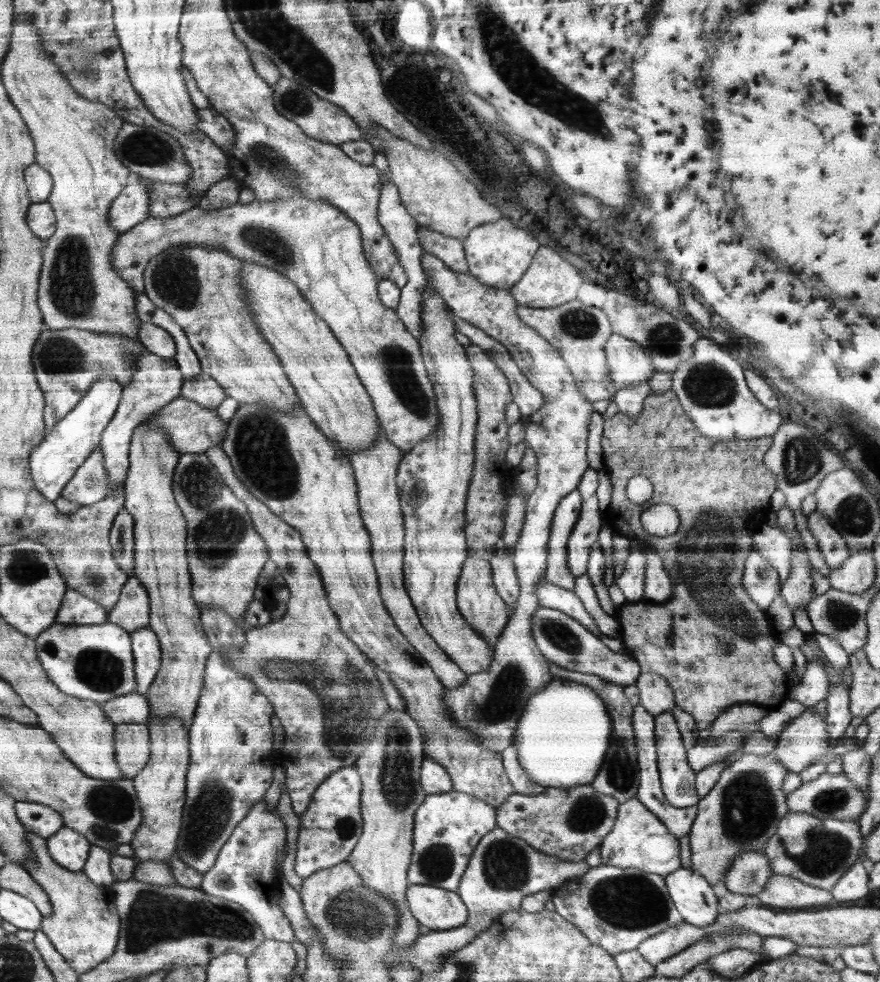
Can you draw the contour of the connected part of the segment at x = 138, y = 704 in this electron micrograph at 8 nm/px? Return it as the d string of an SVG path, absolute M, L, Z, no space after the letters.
M132 691L107 700L101 704L102 710L114 724L146 723L150 716L150 703L146 695Z

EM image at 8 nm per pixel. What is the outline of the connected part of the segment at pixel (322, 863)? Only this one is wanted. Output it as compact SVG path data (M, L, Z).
M354 765L336 770L318 785L307 810L299 816L295 870L301 879L337 866L350 856L363 830L361 792L362 780Z

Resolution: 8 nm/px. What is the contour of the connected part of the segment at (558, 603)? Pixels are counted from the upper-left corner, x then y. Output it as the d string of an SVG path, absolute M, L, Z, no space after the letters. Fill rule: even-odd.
M547 578L542 579L534 594L538 598L539 606L541 608L554 609L562 614L570 615L570 617L576 619L576 621L582 623L582 626L586 627L591 632L598 632L596 622L594 618L588 614L588 611L584 608L584 604L576 593L572 590L566 590L561 586L550 583Z

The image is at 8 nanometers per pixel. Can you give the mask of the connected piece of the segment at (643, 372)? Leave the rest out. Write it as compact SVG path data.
M611 334L604 350L610 368L609 376L616 390L648 381L656 371L642 346L618 334Z

